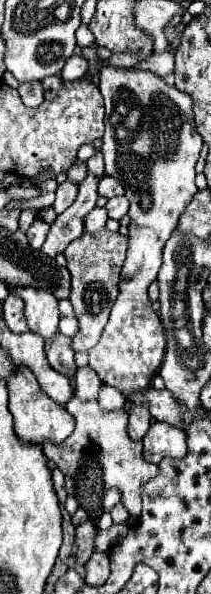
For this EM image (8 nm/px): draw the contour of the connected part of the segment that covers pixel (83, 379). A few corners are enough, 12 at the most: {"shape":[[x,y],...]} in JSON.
{"shape":[[91,367],[75,375],[75,395],[97,399],[101,385]]}

